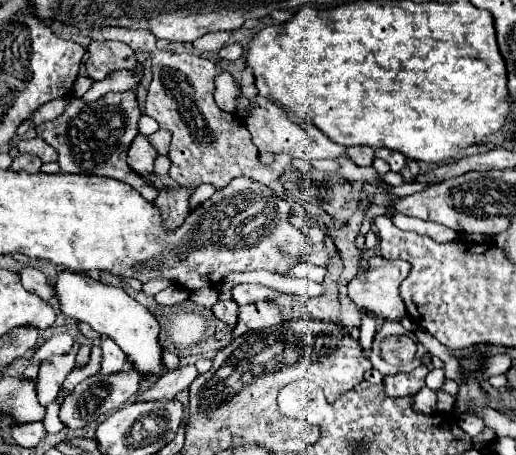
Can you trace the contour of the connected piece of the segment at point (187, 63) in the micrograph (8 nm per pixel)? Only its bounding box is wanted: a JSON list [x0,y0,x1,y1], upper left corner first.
[100,28,292,188]

